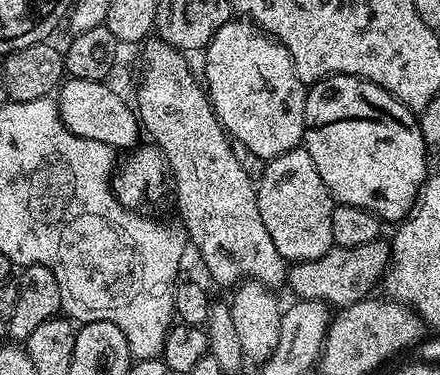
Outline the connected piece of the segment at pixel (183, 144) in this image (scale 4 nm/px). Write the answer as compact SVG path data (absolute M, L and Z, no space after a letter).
M149 39L144 42L141 53L141 82L137 85L135 112L142 130L149 132L148 140L161 150L165 164L171 174L171 185L177 188L177 213L181 216L180 224L188 240L197 248L209 277L217 285L236 287L242 281L258 281L261 285L276 287L286 284L287 262L275 251L263 219L259 219L257 186L254 178L239 167L235 160L233 141L209 102L202 82L193 78L189 65L185 62L186 54L180 49L172 49L166 41Z

